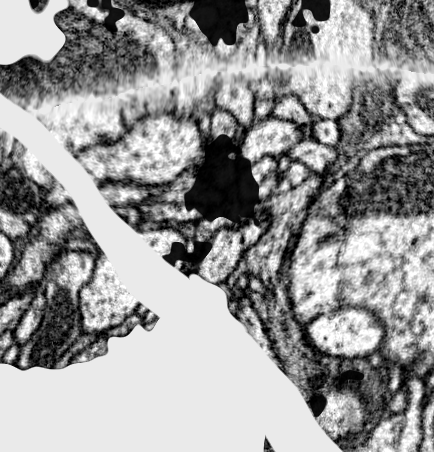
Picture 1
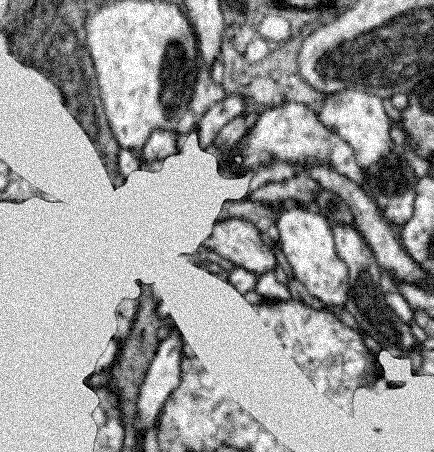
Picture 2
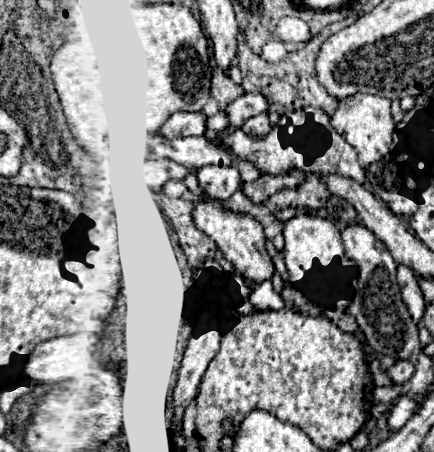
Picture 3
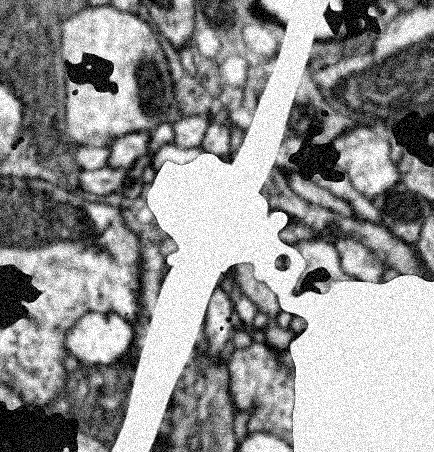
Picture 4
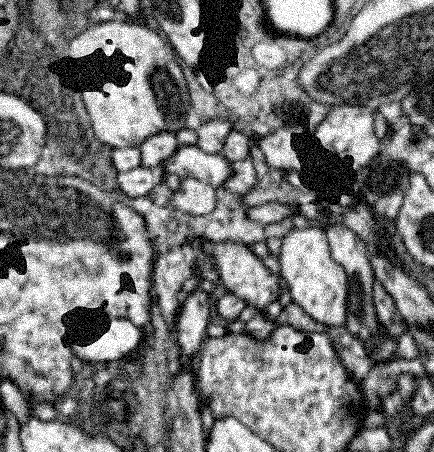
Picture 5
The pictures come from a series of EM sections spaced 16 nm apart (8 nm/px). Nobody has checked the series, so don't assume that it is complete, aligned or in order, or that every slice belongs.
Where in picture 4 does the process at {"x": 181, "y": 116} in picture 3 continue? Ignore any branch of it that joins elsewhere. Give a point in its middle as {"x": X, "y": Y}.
{"x": 127, "y": 151}

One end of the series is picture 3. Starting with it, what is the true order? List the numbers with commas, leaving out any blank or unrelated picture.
3, 2, 1, 5, 4

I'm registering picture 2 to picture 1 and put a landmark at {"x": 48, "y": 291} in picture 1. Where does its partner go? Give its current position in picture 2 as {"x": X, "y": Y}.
{"x": 376, "y": 274}

